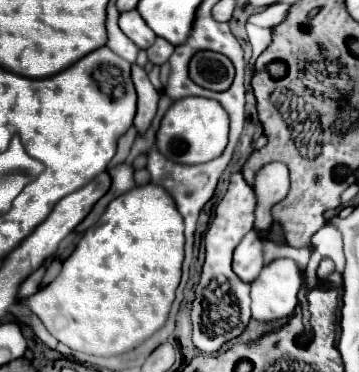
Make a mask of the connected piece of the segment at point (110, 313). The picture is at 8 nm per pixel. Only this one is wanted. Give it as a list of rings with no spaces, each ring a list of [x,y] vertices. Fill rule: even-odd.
[[[151,182],[135,186],[109,202],[105,214],[101,214],[97,224],[83,234],[73,254],[63,262],[59,276],[23,302],[43,322],[49,334],[71,350],[93,356],[125,354],[143,344],[165,324],[181,280],[183,242],[183,218],[177,212],[173,198]]]

